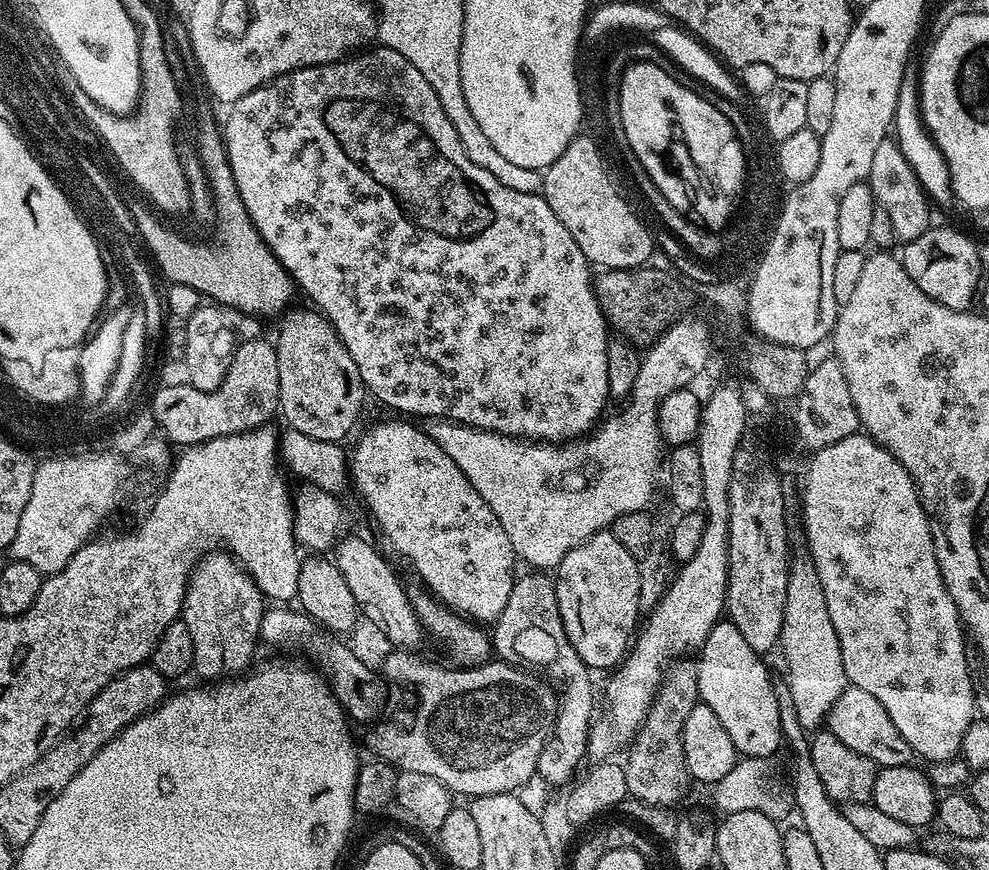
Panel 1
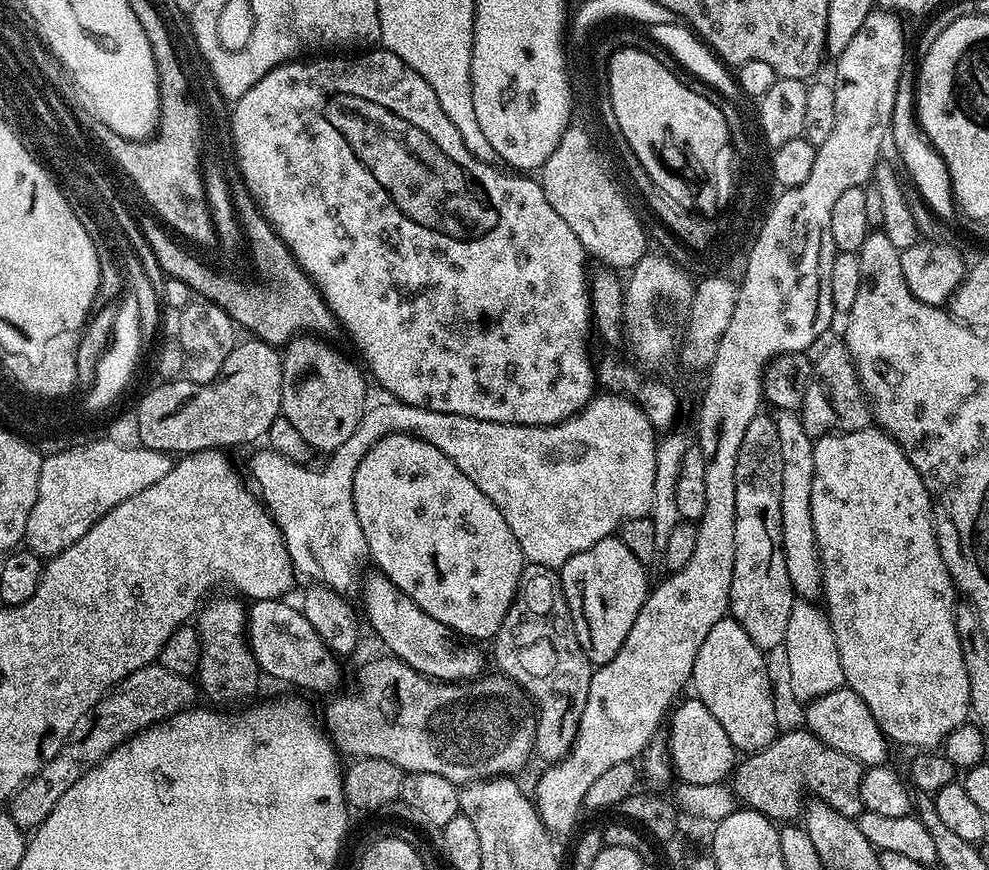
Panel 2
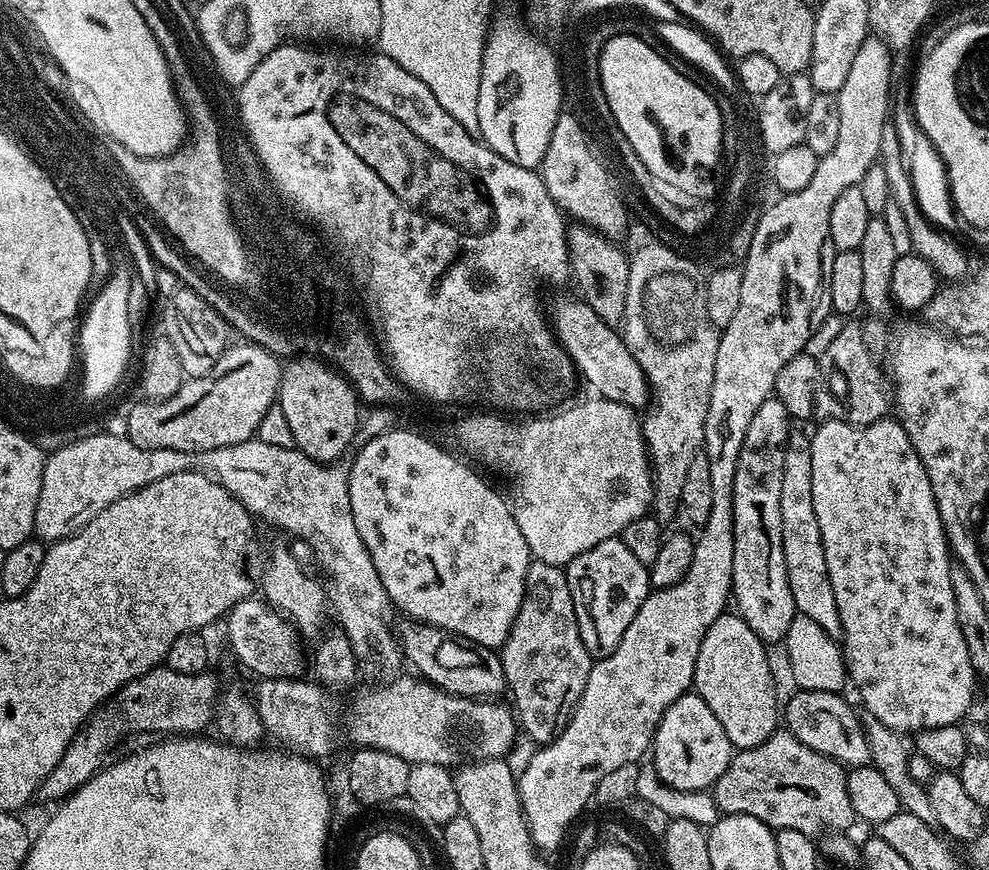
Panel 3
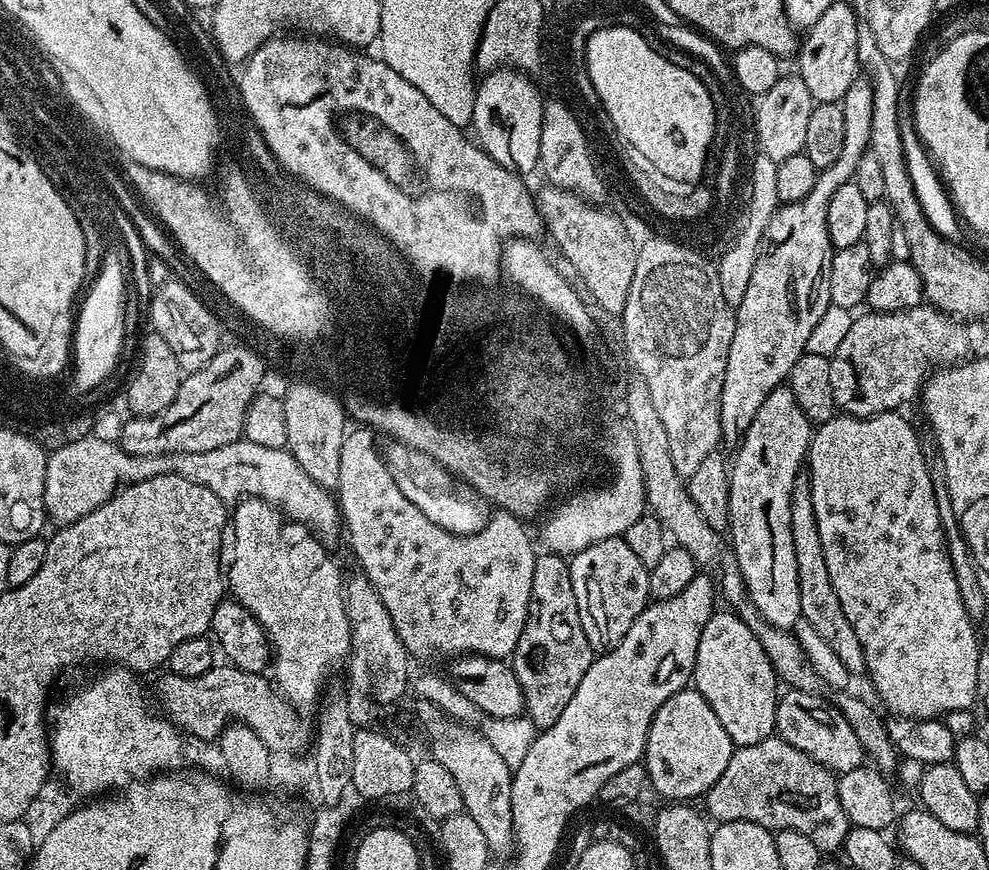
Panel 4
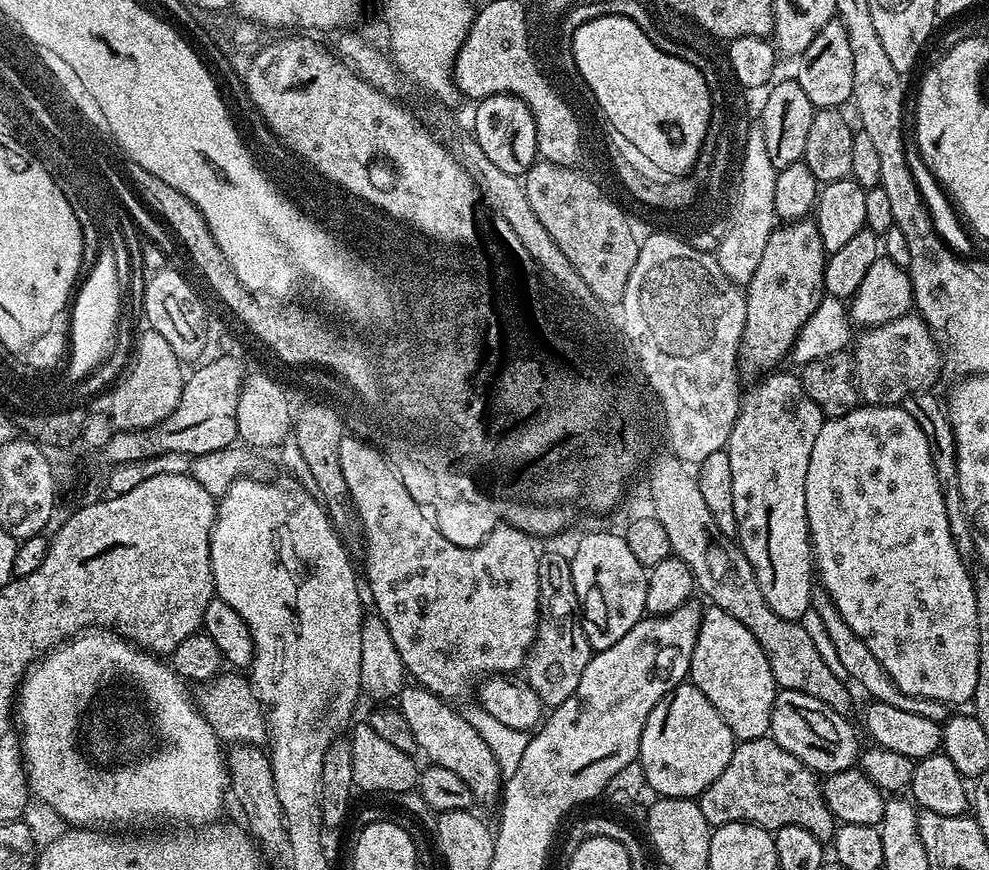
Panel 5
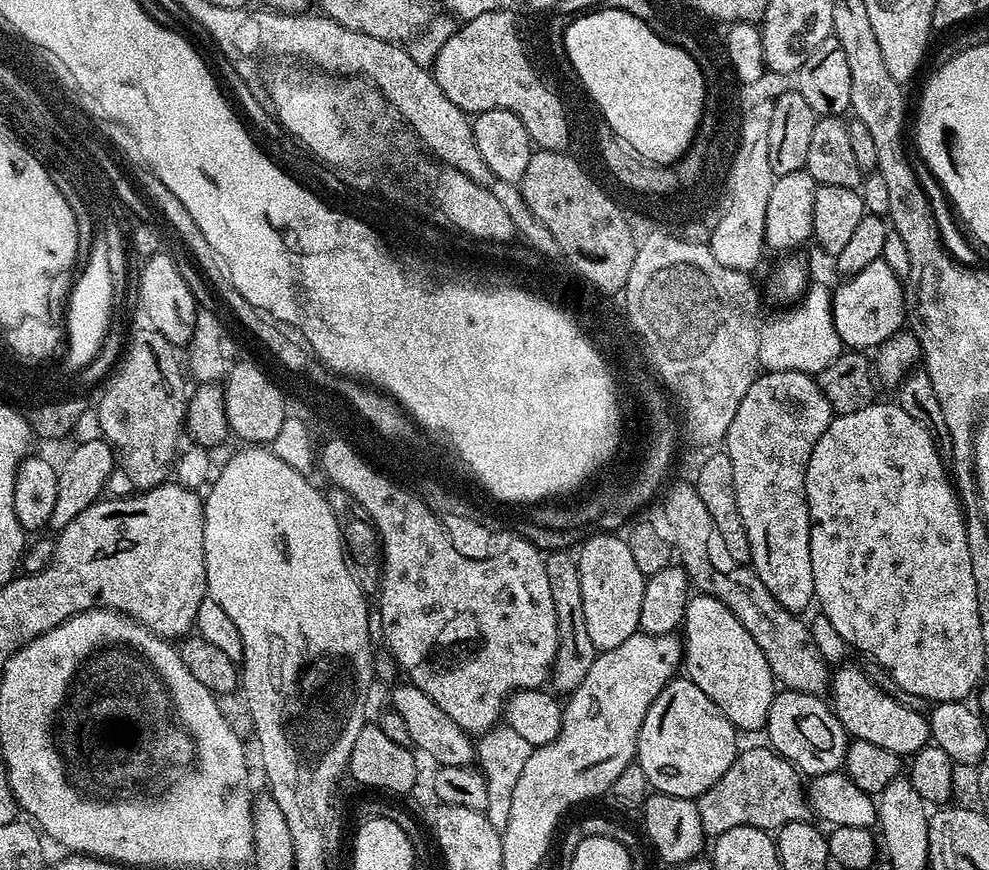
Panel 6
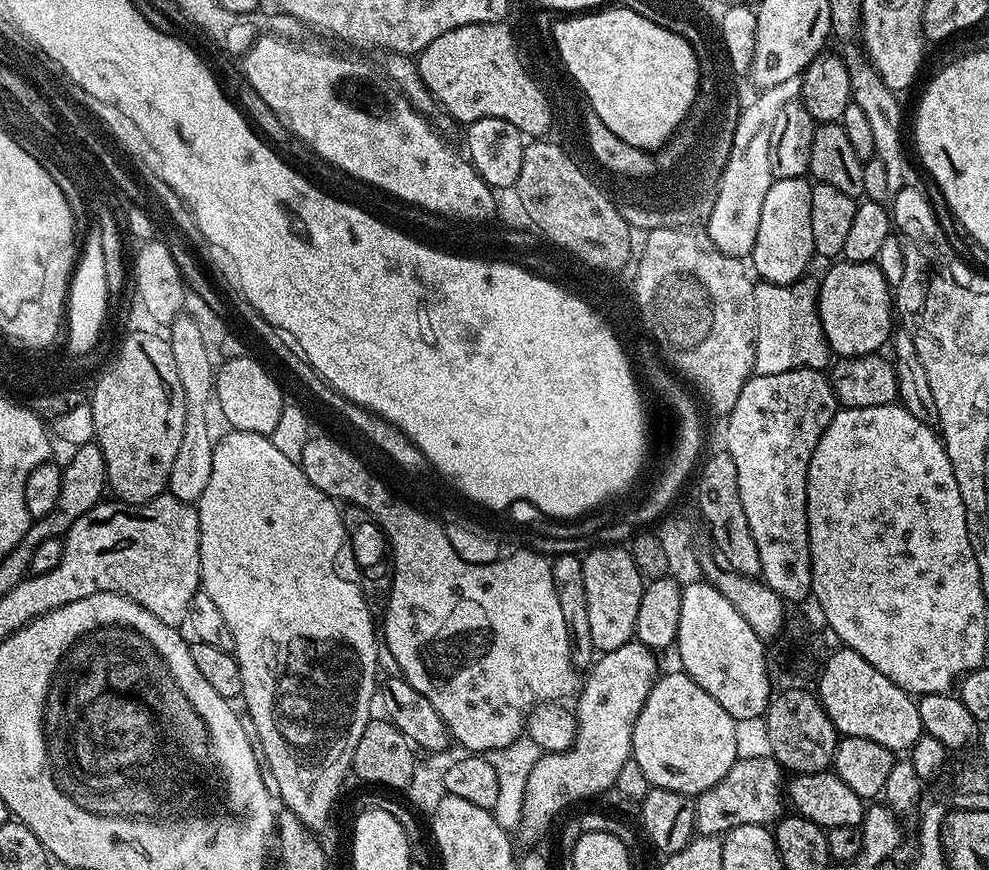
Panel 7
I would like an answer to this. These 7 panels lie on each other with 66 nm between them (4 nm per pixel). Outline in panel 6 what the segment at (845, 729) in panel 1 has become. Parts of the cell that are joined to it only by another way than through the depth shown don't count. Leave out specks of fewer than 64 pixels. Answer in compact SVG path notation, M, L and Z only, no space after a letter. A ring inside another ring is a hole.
M787 690L777 691L776 697L772 699L767 732L767 743L774 751L796 765L808 778L841 771L850 743L842 722L838 722L835 712L821 697Z

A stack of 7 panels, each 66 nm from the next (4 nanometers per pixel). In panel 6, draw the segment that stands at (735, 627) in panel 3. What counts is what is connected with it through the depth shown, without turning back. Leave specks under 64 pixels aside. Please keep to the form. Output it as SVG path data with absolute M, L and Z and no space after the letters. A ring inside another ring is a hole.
M696 594L689 599L686 606L682 643L682 668L683 671L688 671L685 672L687 679L692 680L694 686L698 686L698 690L702 690L702 694L706 694L706 698L710 698L710 702L714 702L714 706L718 706L718 710L722 710L724 717L741 733L756 732L759 728L761 731L767 725L770 706L772 699L776 697L778 685L772 677L770 662L766 662L766 654L758 650L758 642L750 638L746 626L742 626L742 622L738 622L738 618L734 618L734 614L730 614L730 610L726 610L726 606L718 602L718 598Z

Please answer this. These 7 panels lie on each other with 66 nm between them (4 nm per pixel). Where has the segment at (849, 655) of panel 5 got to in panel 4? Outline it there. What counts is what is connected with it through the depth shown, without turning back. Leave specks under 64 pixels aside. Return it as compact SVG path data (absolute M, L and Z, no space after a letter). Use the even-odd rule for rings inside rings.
M807 475L797 476L790 504L790 532L794 538L794 562L798 562L798 602L802 602L800 615L820 637L830 645L830 650L846 666L849 677L863 677L868 671L862 642L854 634L854 626L846 619L842 611L842 602L838 602L838 593L834 591L834 582L830 582L830 570L826 570L826 554L822 554L822 537L818 534L818 518L814 518L812 501L812 481Z

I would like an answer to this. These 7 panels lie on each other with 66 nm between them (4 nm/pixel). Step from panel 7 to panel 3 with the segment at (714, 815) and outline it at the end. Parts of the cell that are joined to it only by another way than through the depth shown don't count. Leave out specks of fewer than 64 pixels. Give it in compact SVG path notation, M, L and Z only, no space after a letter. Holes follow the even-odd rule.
M787 730L773 732L766 742L753 748L739 749L733 755L726 770L718 777L714 785L716 807L721 813L733 816L747 814L758 818L767 828L773 830L802 830L802 834L815 837L816 832L825 830L848 830L852 823L857 823L858 817L850 806L850 790L848 789L848 772L845 765L839 764L834 758L818 754L810 750L794 734Z

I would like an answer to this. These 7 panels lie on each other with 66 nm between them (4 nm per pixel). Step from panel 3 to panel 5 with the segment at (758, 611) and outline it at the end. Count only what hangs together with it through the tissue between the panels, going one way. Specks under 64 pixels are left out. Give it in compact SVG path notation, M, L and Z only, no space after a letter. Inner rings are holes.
M780 371L765 375L768 377L749 396L747 393L743 397L726 451L730 458L730 475L734 478L735 539L743 548L758 578L758 586L762 586L762 598L766 598L766 606L770 606L778 618L800 622L812 607L814 587L814 562L808 535L804 479L810 466L810 450L814 450L814 441L826 417L820 407L804 393L799 375L792 373L791 376L788 372Z

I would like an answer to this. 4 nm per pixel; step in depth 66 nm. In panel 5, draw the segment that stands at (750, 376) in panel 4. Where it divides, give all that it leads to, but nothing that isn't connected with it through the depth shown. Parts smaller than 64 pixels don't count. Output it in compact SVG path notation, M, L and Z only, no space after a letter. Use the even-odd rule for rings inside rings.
M805 218L781 223L766 242L766 251L762 254L762 262L758 262L758 270L754 270L754 278L746 286L746 322L745 330L740 338L739 367L746 373L756 372L759 368L772 370L780 359L787 357L792 345L807 320L816 311L819 302L826 295L824 290L824 262L826 253L822 246L822 238L818 234L815 219Z

